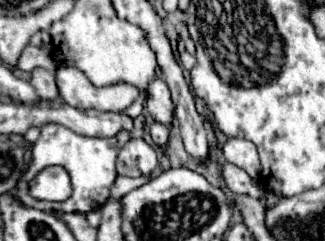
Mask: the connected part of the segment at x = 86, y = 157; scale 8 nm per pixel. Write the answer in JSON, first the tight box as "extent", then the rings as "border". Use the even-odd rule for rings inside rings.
{"extent":[16,124,116,212],"border":[[[46,124],[40,128],[40,138],[38,142],[32,146],[32,160],[28,164],[28,170],[20,176],[18,184],[16,184],[16,196],[24,206],[32,206],[32,208],[40,208],[46,212],[90,212],[90,210],[98,210],[110,196],[110,188],[112,182],[116,178],[116,140],[100,140],[100,138],[88,138],[88,136],[80,136],[74,134],[70,128],[64,126],[56,126],[56,124]],[[46,166],[62,166],[72,180],[72,196],[62,202],[62,204],[54,204],[54,202],[42,202],[42,200],[34,200],[28,194],[28,180],[32,176],[38,174],[38,170],[46,168]]]}

